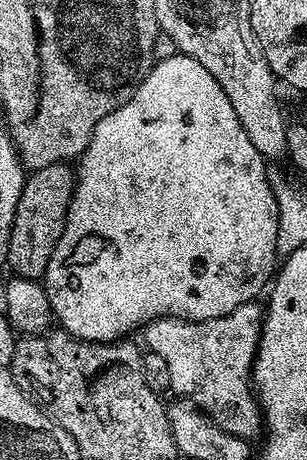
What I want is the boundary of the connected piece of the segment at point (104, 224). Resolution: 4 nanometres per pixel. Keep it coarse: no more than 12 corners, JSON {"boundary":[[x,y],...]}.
{"boundary":[[156,60],[77,161],[45,287],[90,344],[221,318],[277,198],[221,82]]}

